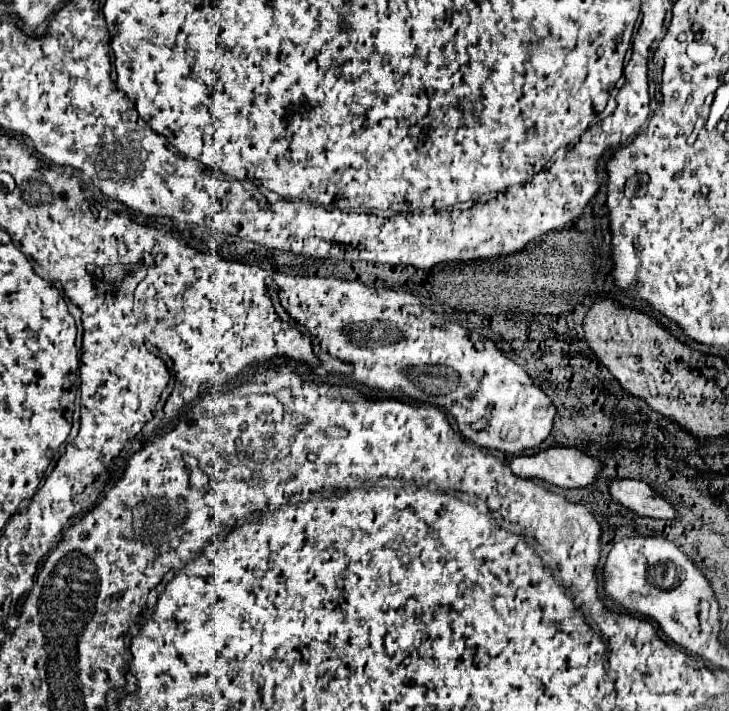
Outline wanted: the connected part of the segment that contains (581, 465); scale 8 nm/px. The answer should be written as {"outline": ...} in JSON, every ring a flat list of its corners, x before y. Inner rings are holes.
{"outline":[[549,447,545,451,539,451,537,455,531,457,513,457,509,463,511,471,519,477,527,479,543,479,551,485,563,487,563,489,573,489,573,487,587,487,595,483,603,471,603,463,577,447]]}

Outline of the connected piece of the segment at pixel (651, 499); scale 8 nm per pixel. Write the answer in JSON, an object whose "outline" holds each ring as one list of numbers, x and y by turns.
{"outline":[[617,479,609,487,611,497,623,507,653,519,677,519,677,509,655,493,647,483,635,479]]}

